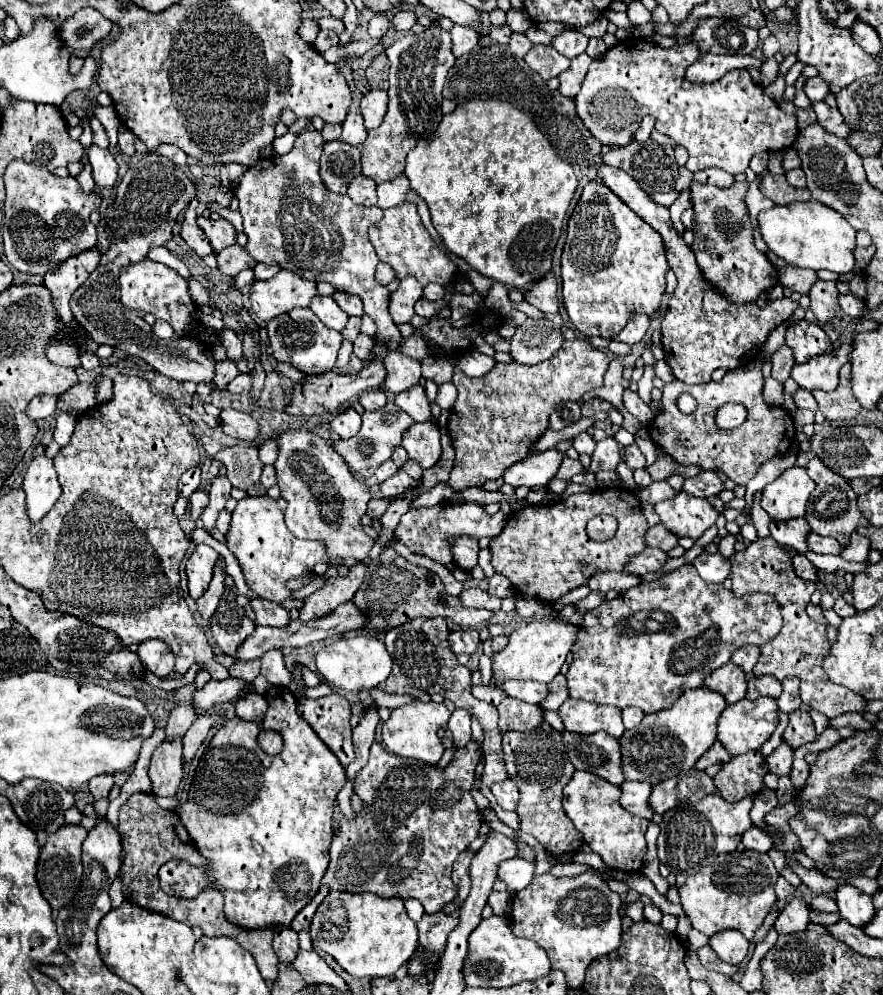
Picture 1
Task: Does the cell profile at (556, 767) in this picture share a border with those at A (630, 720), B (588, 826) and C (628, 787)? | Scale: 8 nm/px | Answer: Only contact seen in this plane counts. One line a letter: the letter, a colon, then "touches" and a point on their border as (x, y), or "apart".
A: apart
B: touches (566, 812)
C: apart

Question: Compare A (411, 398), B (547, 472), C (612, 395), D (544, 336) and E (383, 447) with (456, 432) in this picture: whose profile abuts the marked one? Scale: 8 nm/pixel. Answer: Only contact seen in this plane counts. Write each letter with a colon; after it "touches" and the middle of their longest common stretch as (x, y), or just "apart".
A: apart
B: touches (514, 464)
C: touches (603, 377)
D: touches (538, 362)
E: apart

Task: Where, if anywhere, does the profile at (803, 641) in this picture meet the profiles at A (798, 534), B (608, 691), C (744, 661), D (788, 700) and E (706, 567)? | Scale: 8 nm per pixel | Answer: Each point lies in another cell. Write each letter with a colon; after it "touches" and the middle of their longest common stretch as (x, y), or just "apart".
A: touches (777, 542)
B: touches (774, 600)
C: touches (758, 658)
D: touches (799, 684)
E: touches (730, 567)

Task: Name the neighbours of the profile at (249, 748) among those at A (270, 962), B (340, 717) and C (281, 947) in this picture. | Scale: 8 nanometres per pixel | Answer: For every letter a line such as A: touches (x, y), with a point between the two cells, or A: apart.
A: touches (255, 929)
B: touches (318, 736)
C: touches (281, 925)

